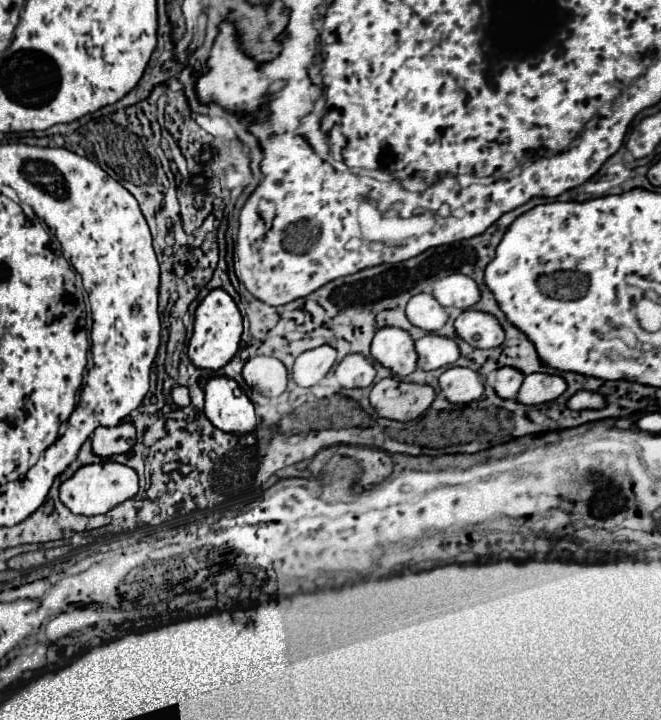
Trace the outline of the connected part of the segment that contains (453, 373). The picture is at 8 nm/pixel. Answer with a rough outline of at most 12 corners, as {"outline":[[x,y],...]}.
{"outline":[[447,368],[441,394],[467,404],[483,394],[483,380],[471,368]]}

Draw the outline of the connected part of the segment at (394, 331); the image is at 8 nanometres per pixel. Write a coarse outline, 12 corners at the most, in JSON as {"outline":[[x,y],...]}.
{"outline":[[381,328],[371,356],[399,376],[417,368],[415,340]]}

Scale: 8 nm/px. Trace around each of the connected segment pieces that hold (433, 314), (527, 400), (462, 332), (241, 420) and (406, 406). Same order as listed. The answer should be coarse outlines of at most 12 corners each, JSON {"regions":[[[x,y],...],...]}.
{"regions":[[[431,294],[407,304],[407,318],[437,332],[449,314]],[[527,374],[517,394],[537,406],[559,398],[567,382],[559,374]],[[465,310],[457,334],[475,348],[497,348],[505,330],[489,312]],[[213,376],[205,416],[215,428],[243,436],[261,426],[235,380]],[[383,378],[371,390],[379,416],[409,422],[435,400],[429,384]]]}

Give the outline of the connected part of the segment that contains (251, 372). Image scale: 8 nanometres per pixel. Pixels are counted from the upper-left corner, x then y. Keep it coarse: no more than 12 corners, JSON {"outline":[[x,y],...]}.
{"outline":[[271,356],[247,360],[243,378],[269,398],[287,388],[287,368]]}

